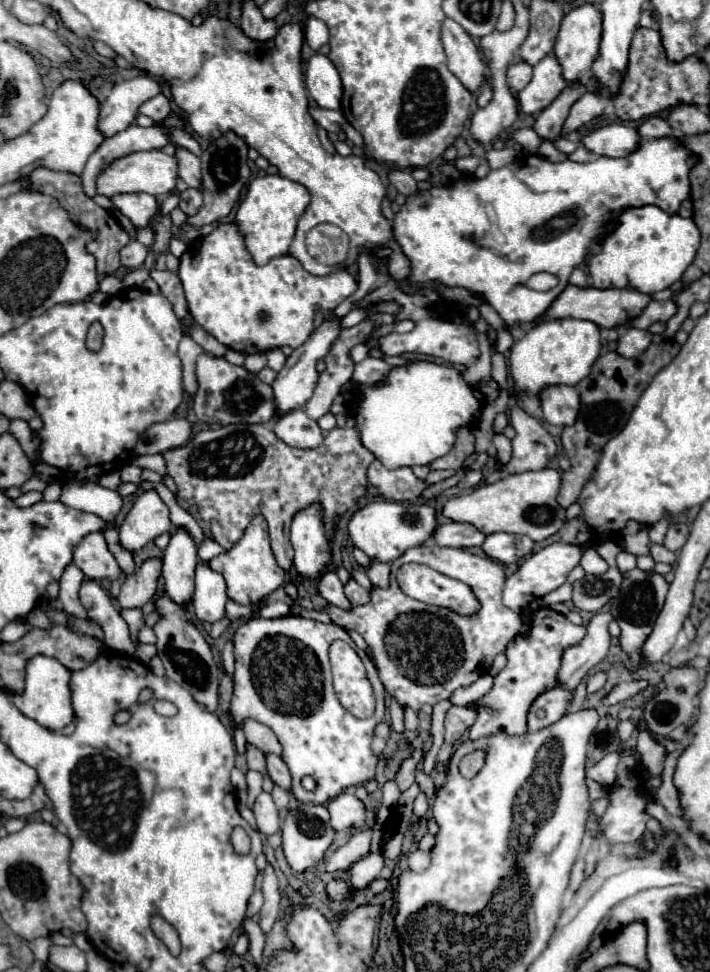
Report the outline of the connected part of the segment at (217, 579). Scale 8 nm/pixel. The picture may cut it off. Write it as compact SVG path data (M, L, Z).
M207 563L197 565L193 607L201 621L215 623L225 615L227 585L221 573L213 571Z

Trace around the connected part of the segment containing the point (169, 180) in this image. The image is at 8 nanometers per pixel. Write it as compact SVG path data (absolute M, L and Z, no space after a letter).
M141 151L125 155L113 161L97 177L97 193L105 197L115 197L121 193L149 193L149 195L169 195L175 191L177 183L177 159L163 151Z

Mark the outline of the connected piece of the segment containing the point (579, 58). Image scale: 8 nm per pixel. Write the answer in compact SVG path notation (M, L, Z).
M583 3L565 15L559 35L557 35L555 55L563 65L563 77L567 81L575 81L579 77L591 75L593 61L599 55L599 43L601 43L601 31L603 31L601 23L603 23L603 15L595 3Z

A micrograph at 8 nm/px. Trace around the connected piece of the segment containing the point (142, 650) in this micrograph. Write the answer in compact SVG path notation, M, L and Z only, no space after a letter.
M139 643L137 653L135 653L135 659L139 659L141 663L149 663L155 655L157 655L155 645L143 645L143 643Z

